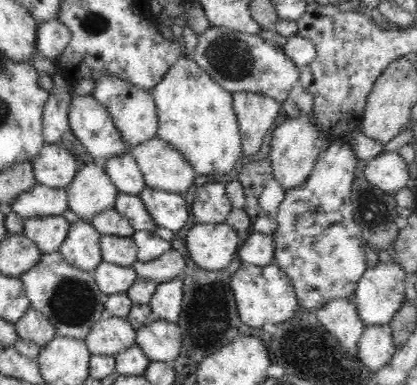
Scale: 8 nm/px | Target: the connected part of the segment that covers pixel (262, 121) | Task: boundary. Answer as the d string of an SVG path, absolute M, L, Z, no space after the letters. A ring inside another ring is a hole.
M233 92L232 97L242 138L242 152L253 156L259 152L267 130L279 117L281 103L255 92Z

